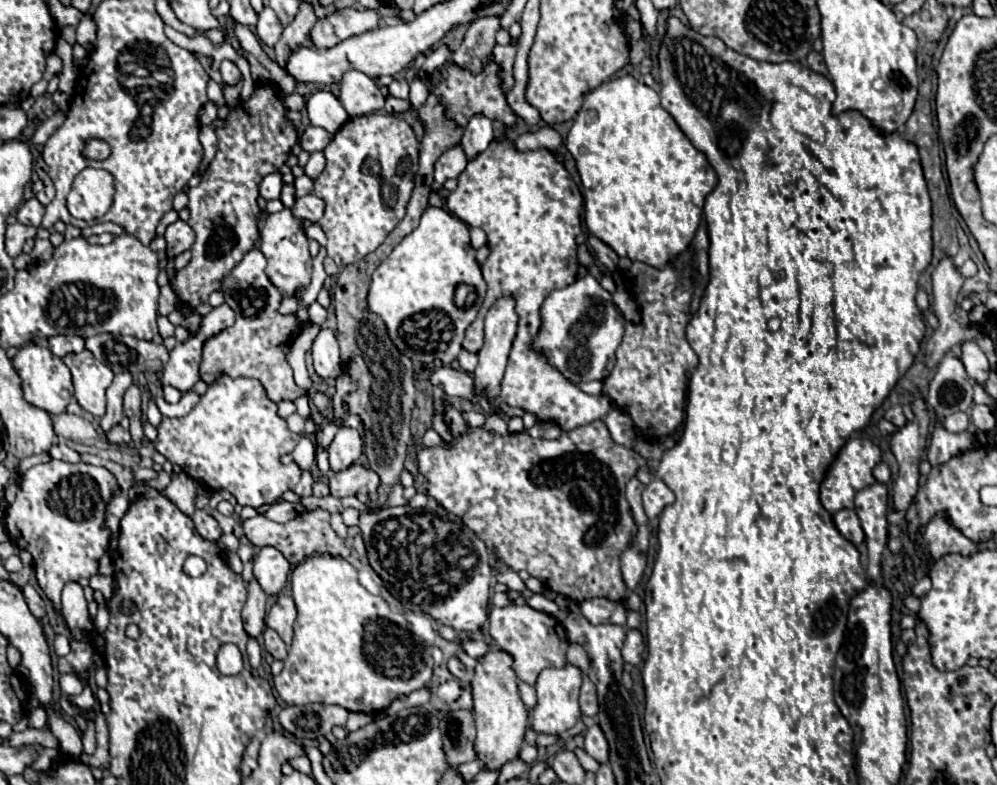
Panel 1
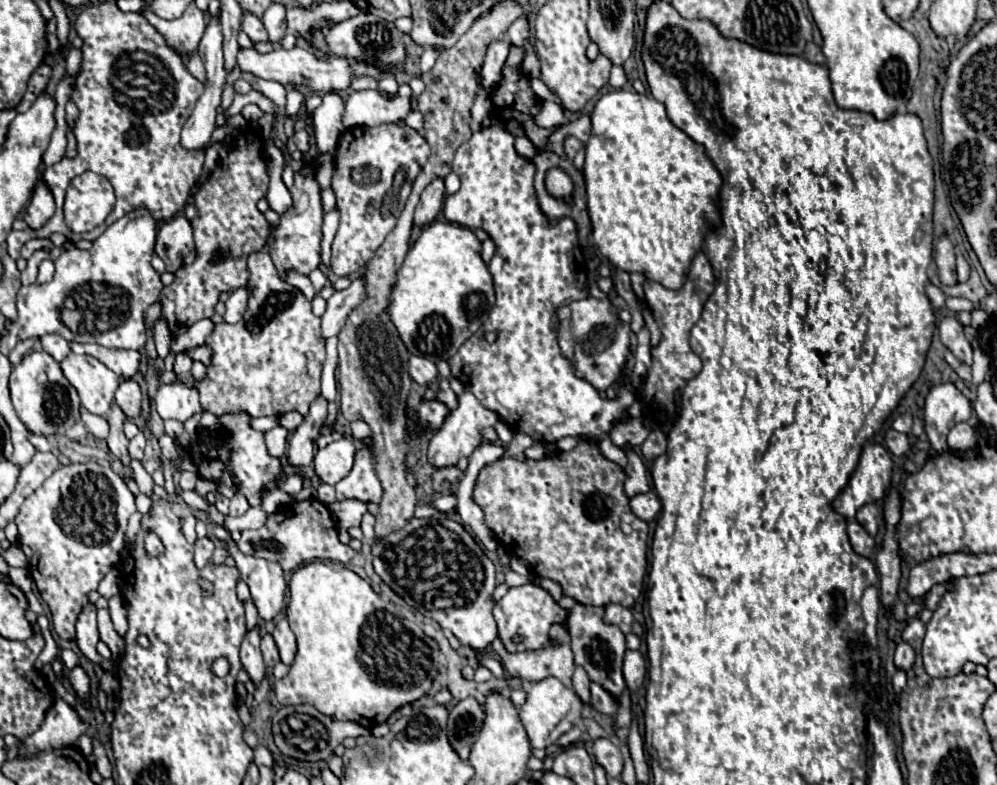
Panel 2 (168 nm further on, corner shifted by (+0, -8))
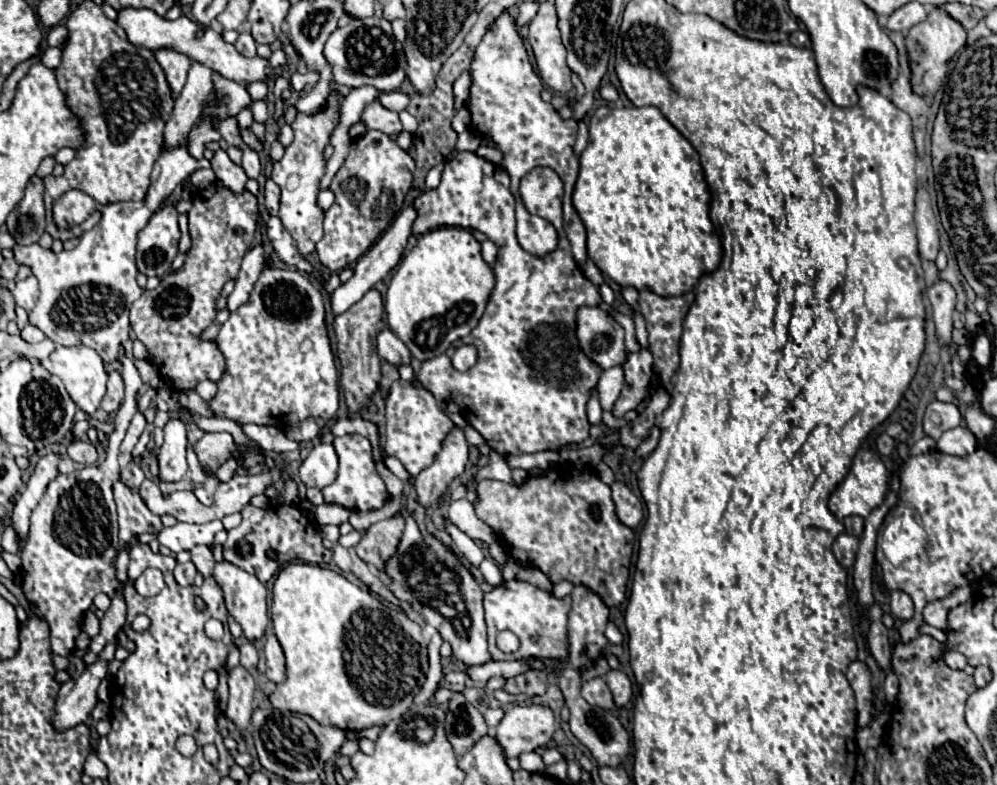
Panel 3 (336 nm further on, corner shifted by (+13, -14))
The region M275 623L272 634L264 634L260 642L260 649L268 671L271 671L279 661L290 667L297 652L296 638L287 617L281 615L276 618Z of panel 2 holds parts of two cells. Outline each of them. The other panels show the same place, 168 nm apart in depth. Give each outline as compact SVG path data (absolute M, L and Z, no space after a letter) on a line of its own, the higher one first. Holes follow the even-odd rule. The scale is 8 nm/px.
M284 615L276 618L275 623L276 626L271 635L274 637L274 641L278 647L280 661L290 667L297 652L297 642L294 632L292 632L288 619Z
M264 634L264 636L261 636L260 649L268 671L271 671L280 661L278 647L271 634Z

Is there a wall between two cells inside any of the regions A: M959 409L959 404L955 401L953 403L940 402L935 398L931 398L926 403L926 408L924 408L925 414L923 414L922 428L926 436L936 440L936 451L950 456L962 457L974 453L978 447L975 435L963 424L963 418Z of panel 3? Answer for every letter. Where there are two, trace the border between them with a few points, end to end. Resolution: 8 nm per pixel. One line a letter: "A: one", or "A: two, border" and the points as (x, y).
A: two, border (962, 424), (947, 429), (937, 440)

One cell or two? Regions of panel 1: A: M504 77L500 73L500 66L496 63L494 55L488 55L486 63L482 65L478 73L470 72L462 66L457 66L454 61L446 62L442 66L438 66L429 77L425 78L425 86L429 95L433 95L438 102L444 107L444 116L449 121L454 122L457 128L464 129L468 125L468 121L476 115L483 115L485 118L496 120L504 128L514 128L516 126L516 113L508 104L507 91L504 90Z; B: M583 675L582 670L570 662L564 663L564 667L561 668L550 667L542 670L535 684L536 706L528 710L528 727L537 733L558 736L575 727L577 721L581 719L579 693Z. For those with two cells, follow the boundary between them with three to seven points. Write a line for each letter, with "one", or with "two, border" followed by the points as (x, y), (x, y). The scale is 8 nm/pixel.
A: one
B: one

